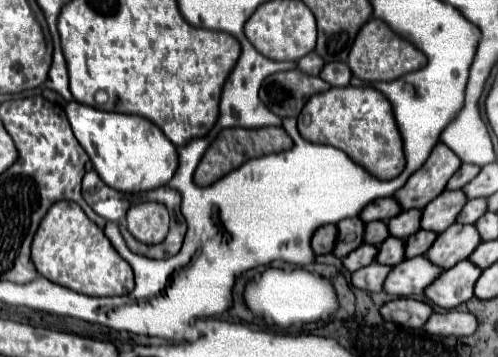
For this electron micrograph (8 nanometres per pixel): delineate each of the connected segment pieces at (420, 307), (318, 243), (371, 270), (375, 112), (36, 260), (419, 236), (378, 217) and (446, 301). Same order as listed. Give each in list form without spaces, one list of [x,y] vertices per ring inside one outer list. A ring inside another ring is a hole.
[[[408,297],[388,301],[380,307],[382,319],[394,321],[394,323],[400,323],[400,325],[412,327],[412,329],[420,329],[426,323],[426,319],[430,317],[430,313],[432,313],[432,309],[428,303],[408,299]]]
[[[322,225],[312,235],[312,241],[310,241],[312,243],[312,251],[316,255],[330,253],[334,241],[336,241],[336,225]]]
[[[372,263],[368,267],[362,267],[358,271],[354,271],[350,275],[350,281],[356,289],[364,289],[364,291],[372,291],[372,293],[378,293],[382,291],[382,281],[386,279],[386,273],[390,271],[390,267],[386,265],[378,265],[378,263]]]
[[[332,87],[324,93],[316,93],[298,115],[298,131],[306,141],[344,151],[354,163],[382,181],[398,177],[406,163],[392,107],[388,99],[372,87]]]
[[[74,201],[54,203],[32,239],[32,263],[36,271],[72,291],[84,295],[126,295],[134,289],[130,265],[116,253],[110,239],[98,229]]]
[[[424,229],[410,235],[406,239],[406,245],[404,245],[406,257],[410,259],[410,257],[416,257],[416,255],[424,255],[428,251],[428,247],[434,243],[434,239],[436,239],[436,233],[430,233],[430,231],[424,231]]]
[[[386,197],[386,199],[378,199],[378,201],[372,201],[370,205],[366,205],[358,217],[364,223],[370,223],[370,221],[388,221],[388,219],[396,217],[400,211],[402,211],[400,205],[392,197]]]
[[[460,261],[458,265],[454,265],[452,269],[446,269],[440,273],[440,277],[426,287],[426,299],[430,299],[434,305],[442,307],[442,309],[454,309],[466,301],[470,301],[474,297],[474,283],[480,277],[482,271],[478,271],[470,261]]]

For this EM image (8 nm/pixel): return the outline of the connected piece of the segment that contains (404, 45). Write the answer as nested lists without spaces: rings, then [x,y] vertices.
[[[370,19],[356,35],[356,41],[350,49],[348,55],[348,67],[352,71],[354,77],[362,79],[362,81],[394,81],[400,79],[412,71],[418,71],[426,65],[426,57],[408,41],[400,39],[392,29],[388,29],[388,25],[380,19]]]

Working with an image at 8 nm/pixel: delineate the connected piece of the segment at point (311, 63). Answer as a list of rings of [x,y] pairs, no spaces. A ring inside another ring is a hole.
[[[308,53],[306,57],[302,57],[298,61],[298,69],[302,69],[304,73],[310,73],[310,75],[318,75],[322,67],[324,67],[324,61],[316,53]]]

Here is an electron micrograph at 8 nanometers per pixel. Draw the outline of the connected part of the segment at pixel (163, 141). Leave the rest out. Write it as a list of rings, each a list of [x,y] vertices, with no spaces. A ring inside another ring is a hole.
[[[78,101],[66,105],[66,115],[78,143],[84,147],[96,173],[106,181],[106,185],[126,193],[140,193],[166,185],[174,175],[178,167],[176,147],[152,121],[140,115],[100,111]]]

